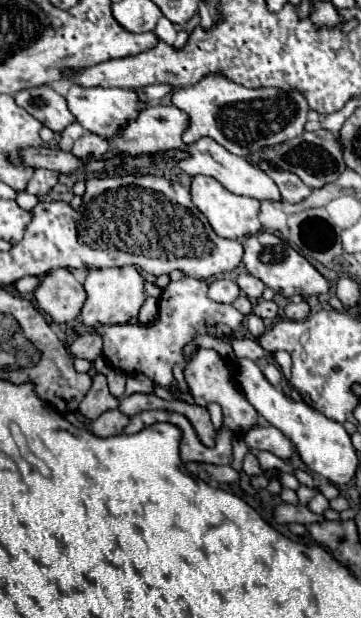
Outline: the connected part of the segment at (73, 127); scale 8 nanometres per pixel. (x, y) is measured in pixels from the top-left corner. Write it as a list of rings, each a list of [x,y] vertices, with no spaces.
[[[78,122],[70,124],[70,126],[67,126],[66,130],[61,134],[61,139],[58,144],[59,149],[64,152],[71,152],[74,142],[85,133],[86,130]]]

